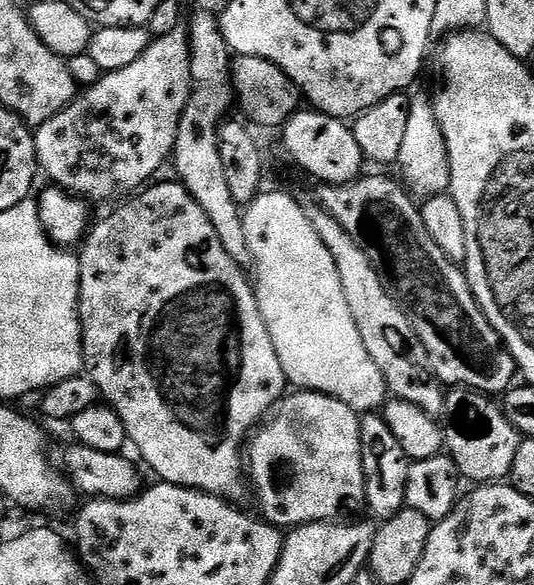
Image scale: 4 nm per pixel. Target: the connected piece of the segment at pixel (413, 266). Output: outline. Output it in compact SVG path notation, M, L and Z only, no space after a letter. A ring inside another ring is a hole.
M367 173L356 182L339 186L319 185L317 205L333 215L344 228L344 232L348 232L348 236L358 239L368 260L372 260L372 264L382 275L386 289L410 318L416 336L420 336L428 352L434 375L439 382L450 388L481 390L482 393L491 396L501 395L511 389L516 382L514 357L510 349L502 343L502 337L498 335L496 328L492 328L492 324L484 316L470 287L470 281L466 279L465 269L459 263L448 260L448 256L444 256L444 251L436 244L436 240L432 240L428 228L424 228L419 203L414 203L406 195L407 187L394 178L385 178L382 175L385 173L374 173L378 174Z

